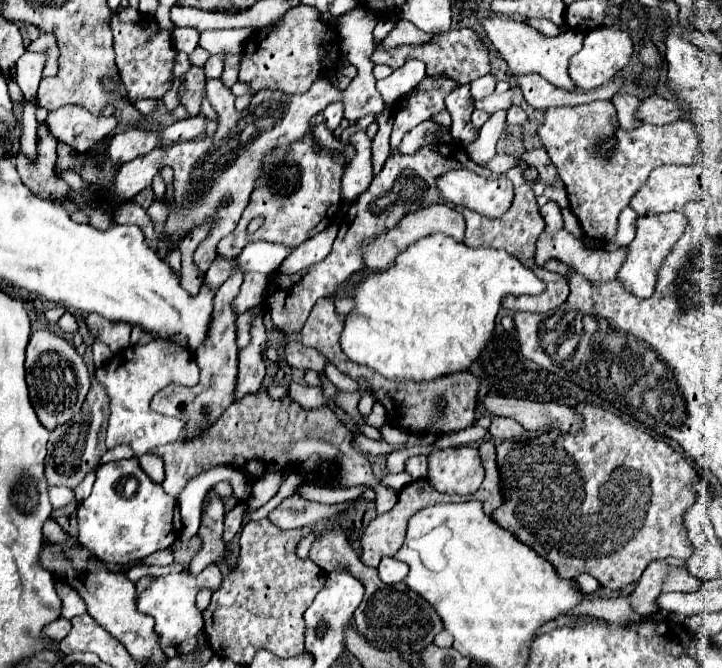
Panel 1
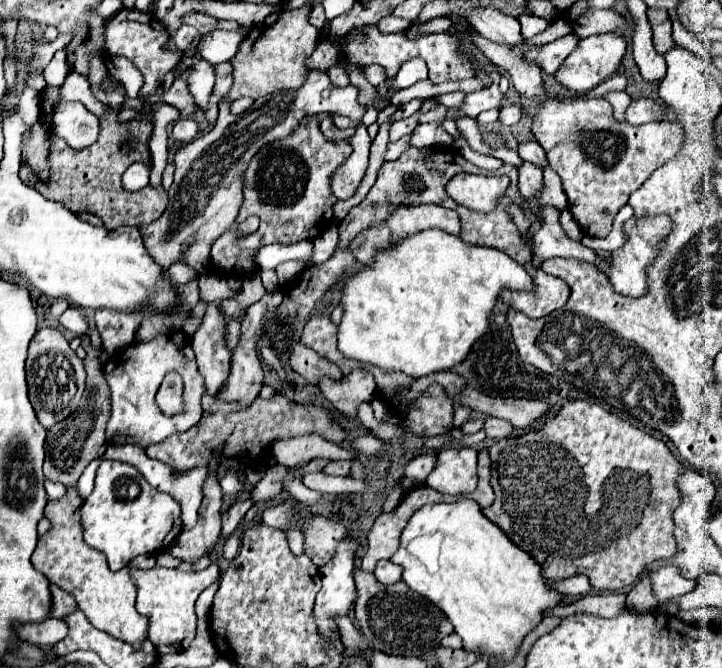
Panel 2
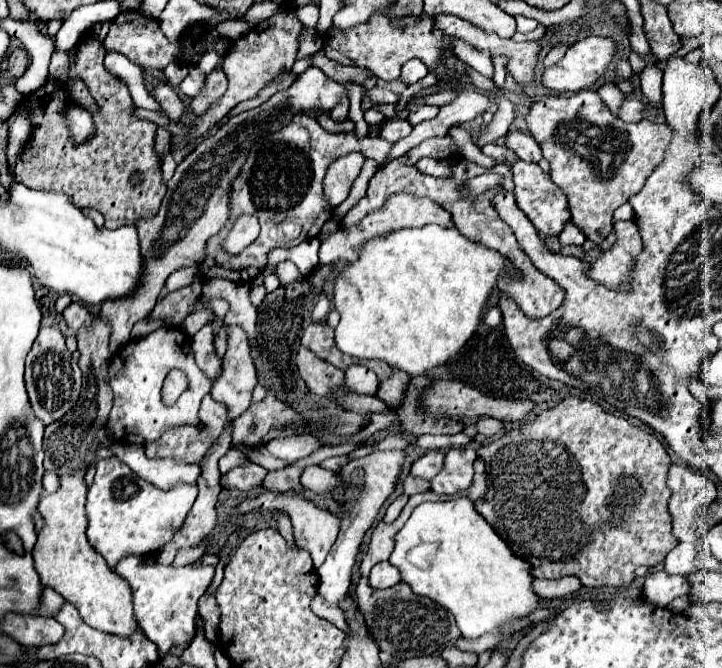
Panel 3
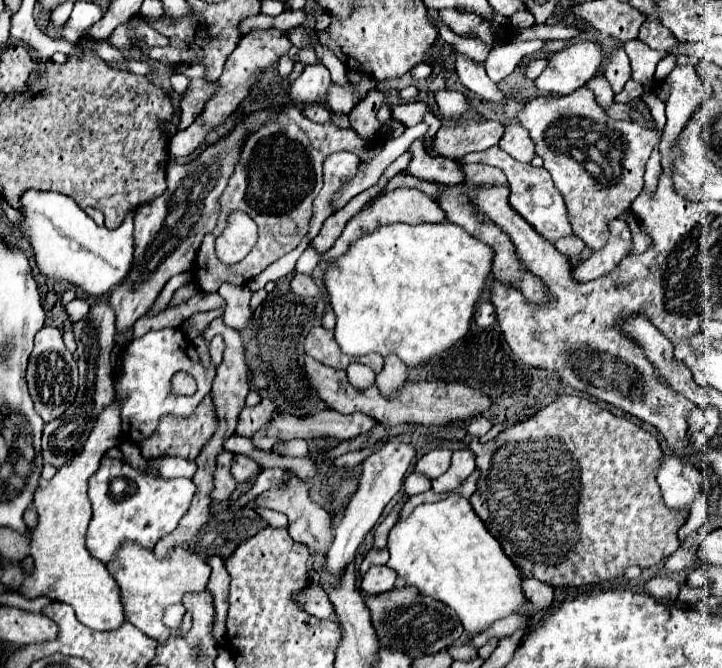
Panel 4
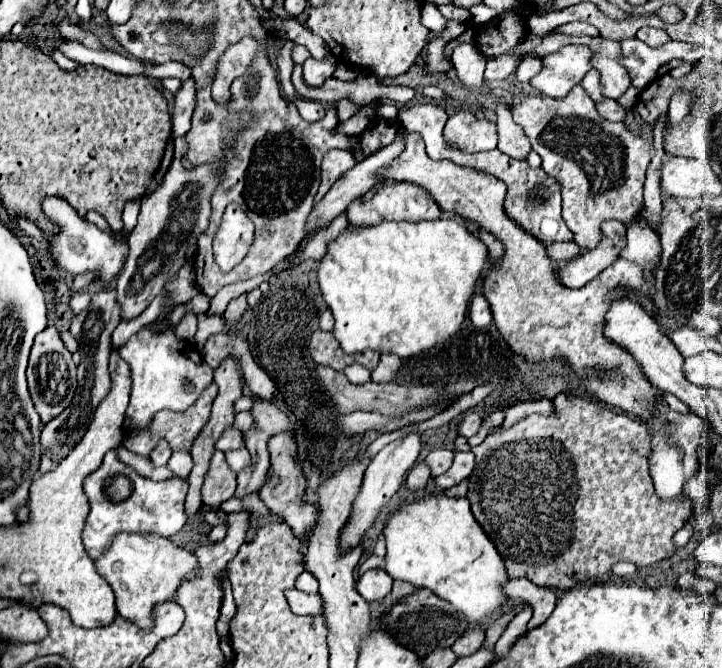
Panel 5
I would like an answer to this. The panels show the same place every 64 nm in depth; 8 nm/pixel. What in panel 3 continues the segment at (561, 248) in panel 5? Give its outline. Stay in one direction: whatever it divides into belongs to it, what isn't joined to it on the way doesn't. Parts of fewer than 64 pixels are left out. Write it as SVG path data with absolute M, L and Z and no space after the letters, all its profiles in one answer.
M568 220L568 224L560 232L560 240L564 244L580 244L582 246L584 244L584 234L580 234L578 228L572 224L572 220Z

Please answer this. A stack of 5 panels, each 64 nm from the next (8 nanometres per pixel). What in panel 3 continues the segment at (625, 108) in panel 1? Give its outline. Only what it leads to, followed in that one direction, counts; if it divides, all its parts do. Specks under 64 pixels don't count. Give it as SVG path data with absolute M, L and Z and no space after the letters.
M602 84L600 88L598 88L598 94L600 94L600 98L606 102L606 106L612 110L612 114L614 116L618 116L618 110L620 110L620 106L622 106L622 102L626 100L626 96L614 86L614 84Z

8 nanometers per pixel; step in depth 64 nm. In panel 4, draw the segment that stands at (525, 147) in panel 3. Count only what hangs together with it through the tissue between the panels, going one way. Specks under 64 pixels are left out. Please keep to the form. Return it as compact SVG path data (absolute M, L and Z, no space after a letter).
M506 124L506 132L498 146L520 162L532 162L532 158L536 156L534 142L528 136L526 128L522 128L520 124Z

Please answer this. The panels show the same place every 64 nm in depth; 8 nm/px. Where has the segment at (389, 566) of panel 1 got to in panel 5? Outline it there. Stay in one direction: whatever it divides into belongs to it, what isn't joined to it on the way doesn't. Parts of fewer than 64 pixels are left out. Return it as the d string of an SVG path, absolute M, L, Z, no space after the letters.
M374 568L374 570L368 570L366 574L360 576L360 580L356 584L356 590L360 592L360 596L364 596L364 600L378 602L378 600L382 600L384 596L390 594L392 582L394 580L386 570Z

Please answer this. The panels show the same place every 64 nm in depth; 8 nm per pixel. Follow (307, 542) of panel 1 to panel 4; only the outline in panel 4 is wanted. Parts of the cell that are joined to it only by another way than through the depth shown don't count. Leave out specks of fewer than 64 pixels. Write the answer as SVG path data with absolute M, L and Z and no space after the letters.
M251 505L251 507L261 518L265 519L271 526L279 528L288 527L288 518L284 514L271 509L256 508L253 505Z

